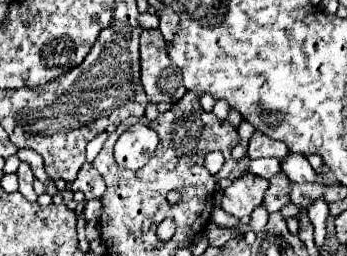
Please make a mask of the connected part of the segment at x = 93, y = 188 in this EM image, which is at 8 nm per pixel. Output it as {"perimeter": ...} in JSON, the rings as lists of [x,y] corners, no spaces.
{"perimeter":[[[85,162],[83,168],[79,170],[79,176],[73,182],[71,190],[73,192],[79,192],[81,190],[85,194],[85,200],[101,198],[103,192],[105,192],[105,180],[101,178],[101,174],[89,162]]]}

